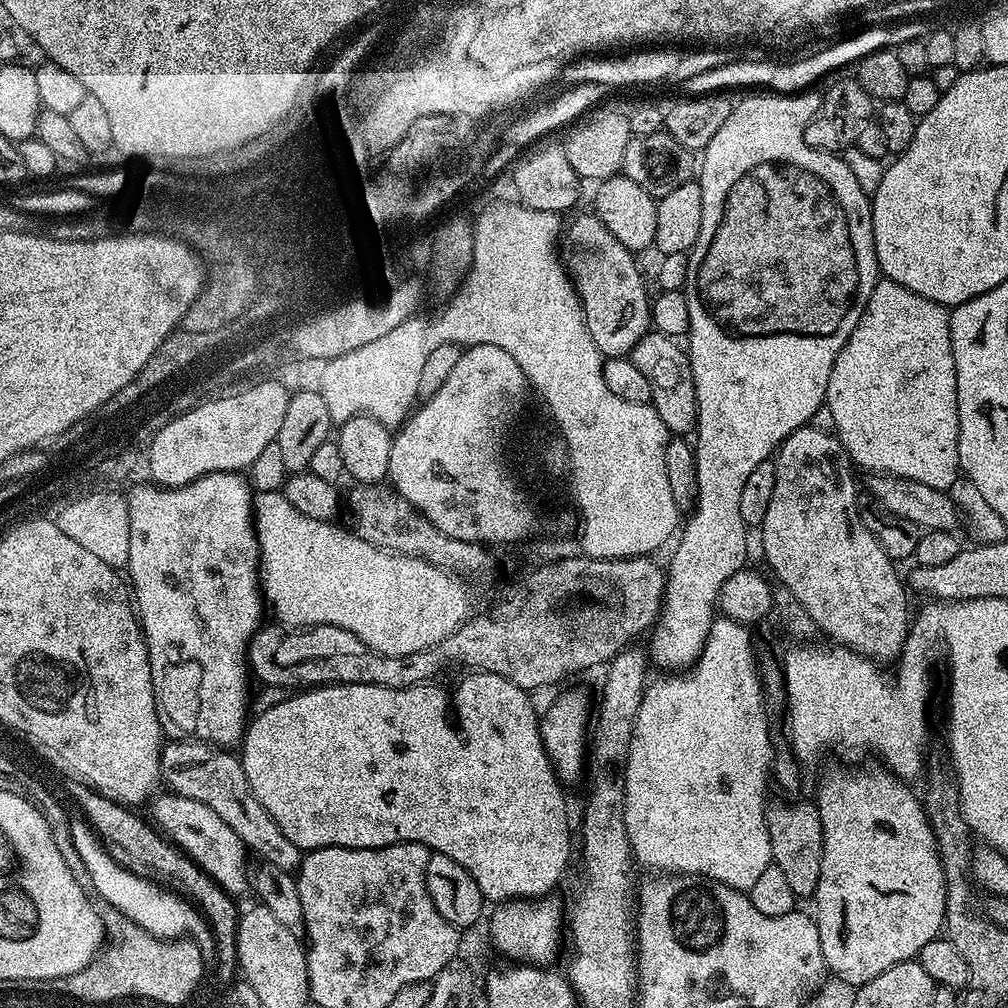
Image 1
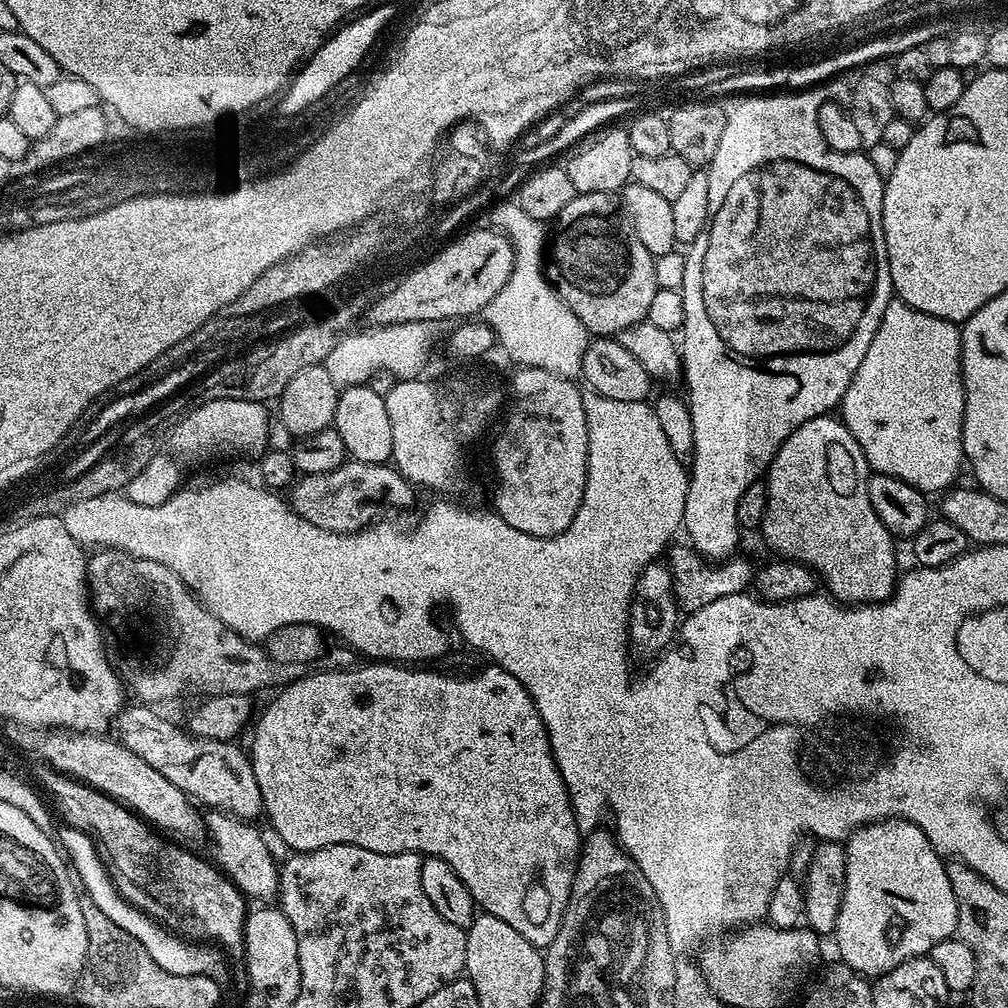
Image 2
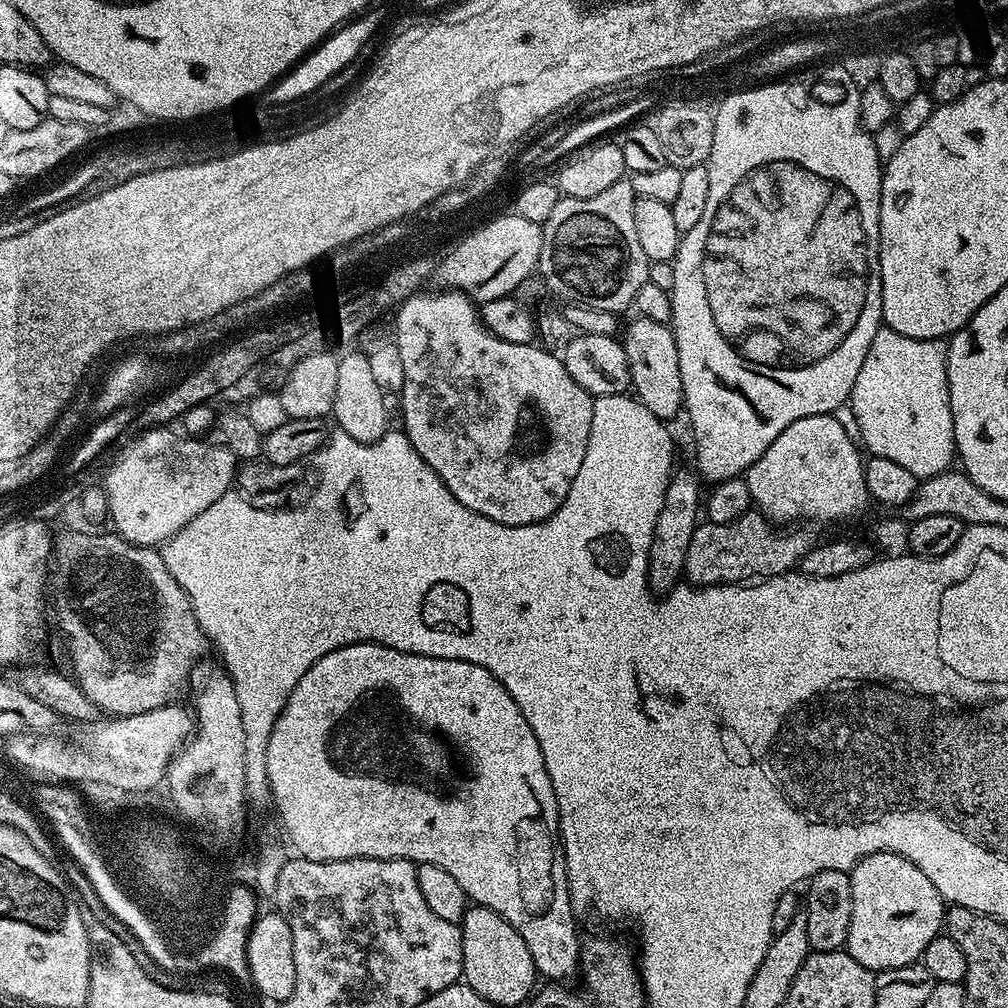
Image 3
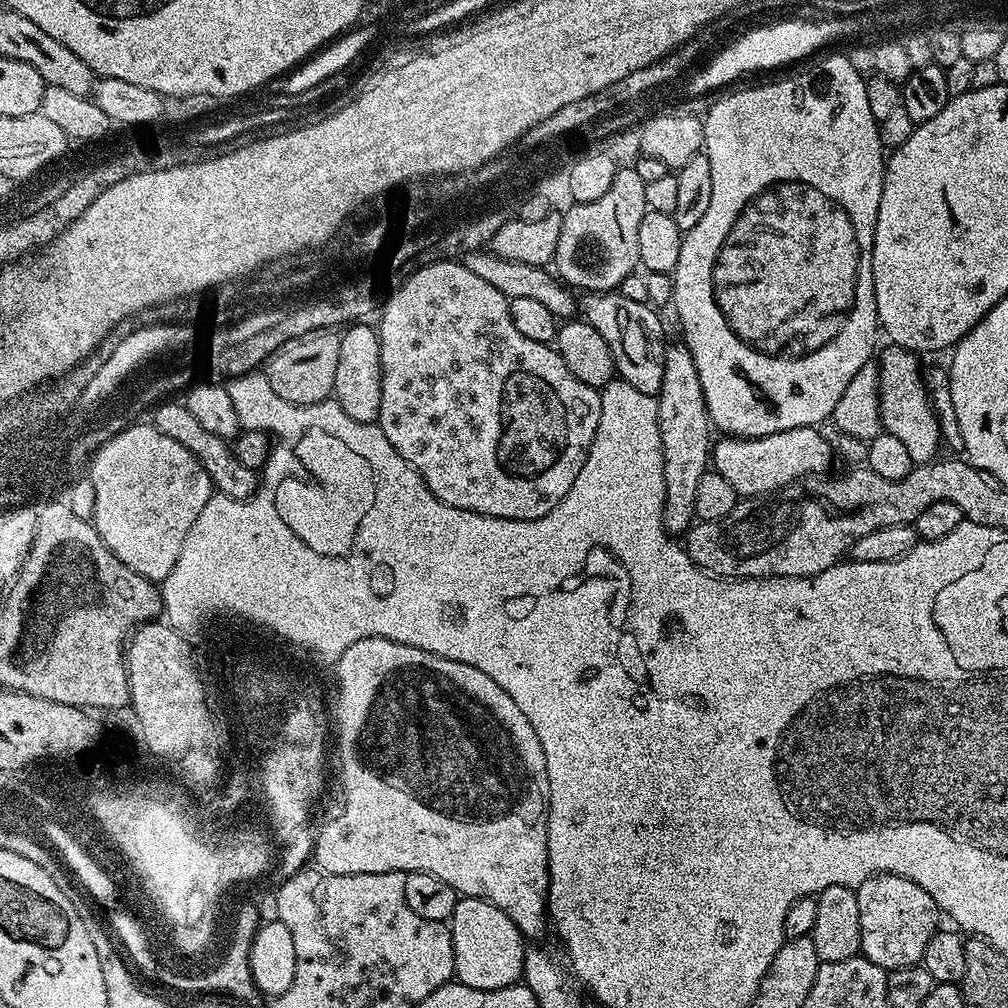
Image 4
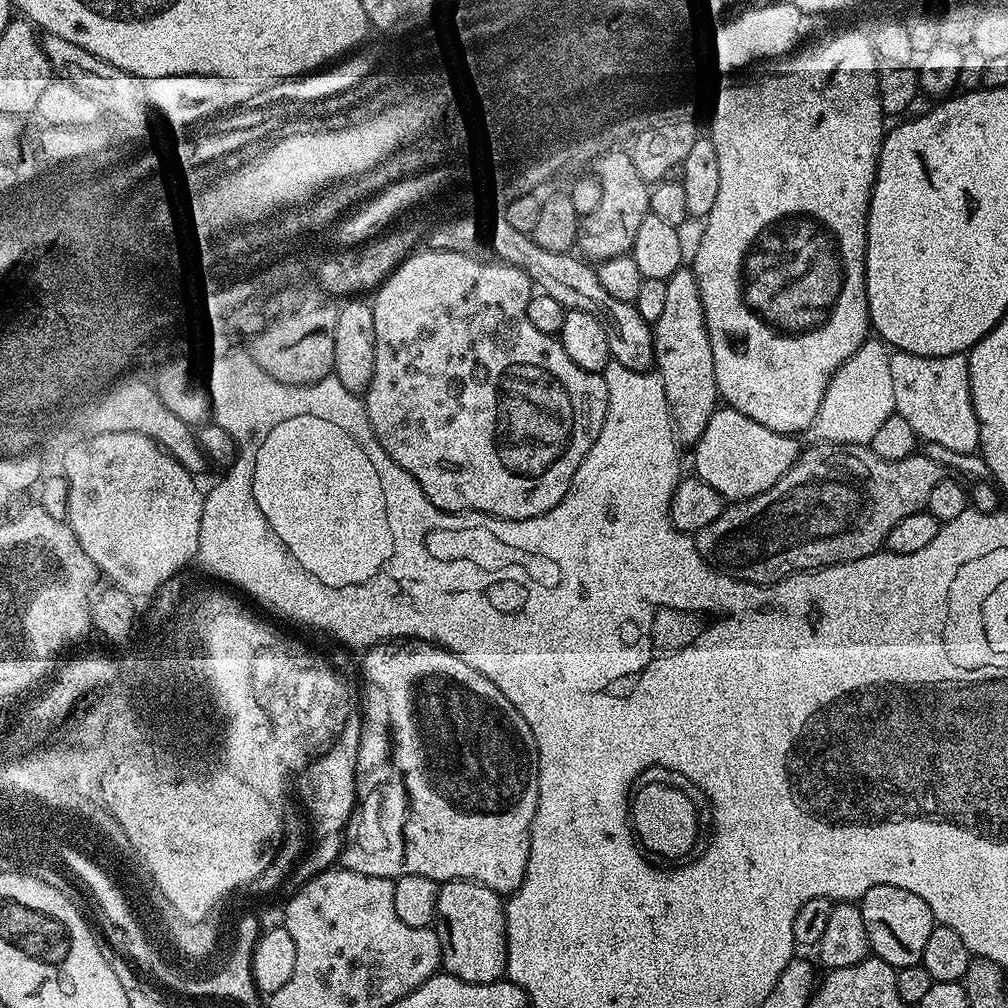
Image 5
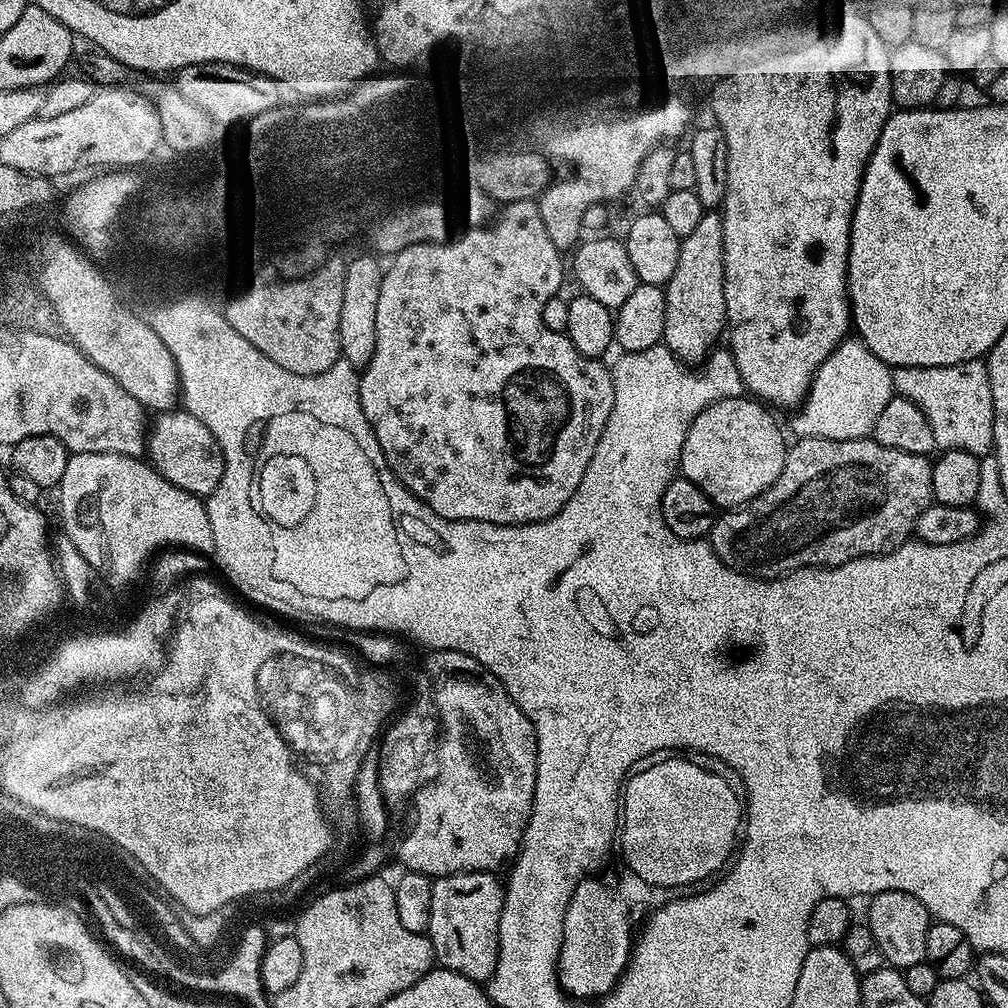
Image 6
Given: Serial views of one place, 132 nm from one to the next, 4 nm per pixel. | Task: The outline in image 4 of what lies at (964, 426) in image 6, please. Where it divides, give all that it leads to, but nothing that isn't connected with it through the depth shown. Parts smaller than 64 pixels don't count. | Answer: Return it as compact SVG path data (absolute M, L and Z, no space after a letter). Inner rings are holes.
M888 346L878 356L880 370L880 423L883 431L894 434L906 446L906 454L910 454L913 465L926 464L937 459L940 448L940 430L947 444L961 449L961 430L958 429L957 415L950 400L950 388L947 371L934 368L928 376L928 388L924 385L924 376L920 373L921 357L904 348ZM928 392L932 404L928 401ZM937 416L937 417L936 417Z

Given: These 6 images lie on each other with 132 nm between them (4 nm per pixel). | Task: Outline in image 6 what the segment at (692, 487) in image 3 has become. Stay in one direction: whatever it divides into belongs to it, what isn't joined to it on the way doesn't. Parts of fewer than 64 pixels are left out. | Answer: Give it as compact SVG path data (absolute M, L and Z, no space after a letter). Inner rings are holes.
M705 211L698 227L682 237L678 250L678 266L674 278L663 285L666 298L666 326L662 343L689 366L699 366L708 353L717 347L720 335L725 335L726 294L724 293L724 217L719 211Z

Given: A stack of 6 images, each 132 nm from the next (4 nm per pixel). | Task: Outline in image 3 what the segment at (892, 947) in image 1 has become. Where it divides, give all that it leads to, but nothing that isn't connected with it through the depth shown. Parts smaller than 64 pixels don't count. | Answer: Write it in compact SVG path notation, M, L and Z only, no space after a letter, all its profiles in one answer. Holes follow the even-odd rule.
M893 852L870 854L856 863L850 872L854 894L854 914L850 914L850 930L846 951L873 974L891 968L901 968L917 963L923 957L926 946L935 936L941 935L946 924L946 902L938 894L934 882L906 858Z

